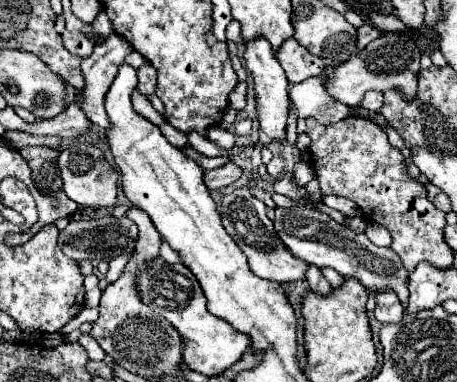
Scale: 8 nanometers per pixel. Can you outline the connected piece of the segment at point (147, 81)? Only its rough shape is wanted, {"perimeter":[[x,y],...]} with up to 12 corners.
{"perimeter":[[139,71],[139,93],[153,97],[157,73]]}

